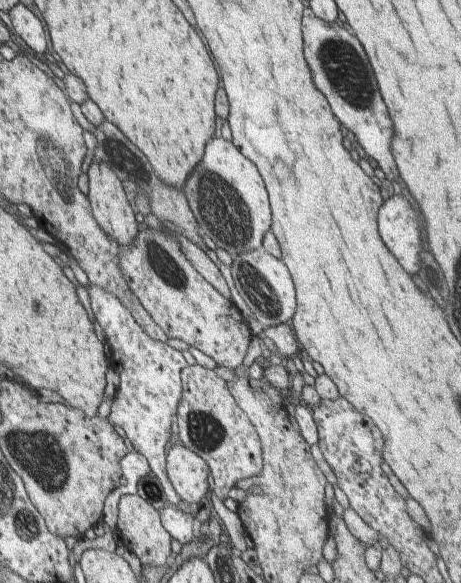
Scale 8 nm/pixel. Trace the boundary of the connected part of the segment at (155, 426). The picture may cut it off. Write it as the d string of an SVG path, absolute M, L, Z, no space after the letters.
M91 285L87 288L91 297L91 306L95 320L106 333L110 343L112 357L111 365L120 374L119 385L111 412L106 418L128 441L132 443L134 452L141 453L150 464L151 471L161 483L167 502L177 506L182 500L170 483L166 471L166 452L175 440L172 433L172 422L177 415L177 409L183 396L183 381L181 371L188 366L182 352L172 348L166 342L150 339L140 327L132 313L120 303L114 293Z

